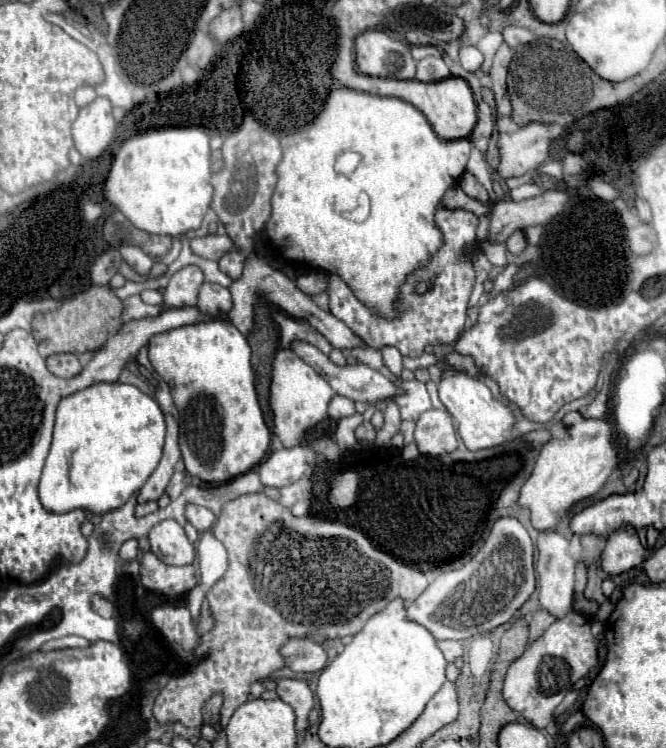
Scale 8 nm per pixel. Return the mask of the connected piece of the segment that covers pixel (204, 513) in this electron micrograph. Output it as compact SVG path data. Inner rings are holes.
M187 503L187 507L185 507L185 517L187 517L187 521L189 521L199 533L211 529L213 523L215 523L215 515L213 515L207 507L191 505L191 503Z

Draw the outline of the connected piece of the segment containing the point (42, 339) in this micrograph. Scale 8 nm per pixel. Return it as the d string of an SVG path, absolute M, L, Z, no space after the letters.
M91 285L63 301L59 309L49 313L37 313L33 317L33 331L39 343L39 353L43 357L49 357L53 353L81 355L85 351L99 351L107 343L107 339L113 337L123 325L121 321L123 303L109 291L111 291L109 287Z

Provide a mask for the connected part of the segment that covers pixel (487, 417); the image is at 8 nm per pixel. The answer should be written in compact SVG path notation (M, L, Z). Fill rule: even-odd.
M445 369L443 379L439 381L439 397L441 397L443 405L447 407L447 411L453 415L465 447L471 451L503 445L503 441L505 441L503 431L511 429L515 423L511 409L505 403L495 401L491 397L491 391L479 379L469 377L465 373Z

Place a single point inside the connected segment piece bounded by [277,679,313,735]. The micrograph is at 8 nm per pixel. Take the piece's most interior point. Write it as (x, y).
(295, 692)

